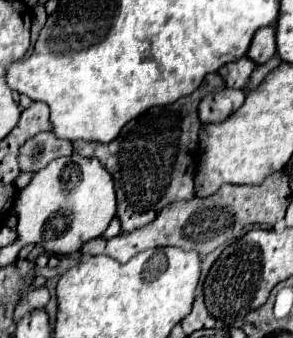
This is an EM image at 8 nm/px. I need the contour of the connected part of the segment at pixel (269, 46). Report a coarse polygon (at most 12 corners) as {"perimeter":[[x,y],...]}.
{"perimeter":[[259,28],[247,56],[265,64],[277,52],[275,28]]}

